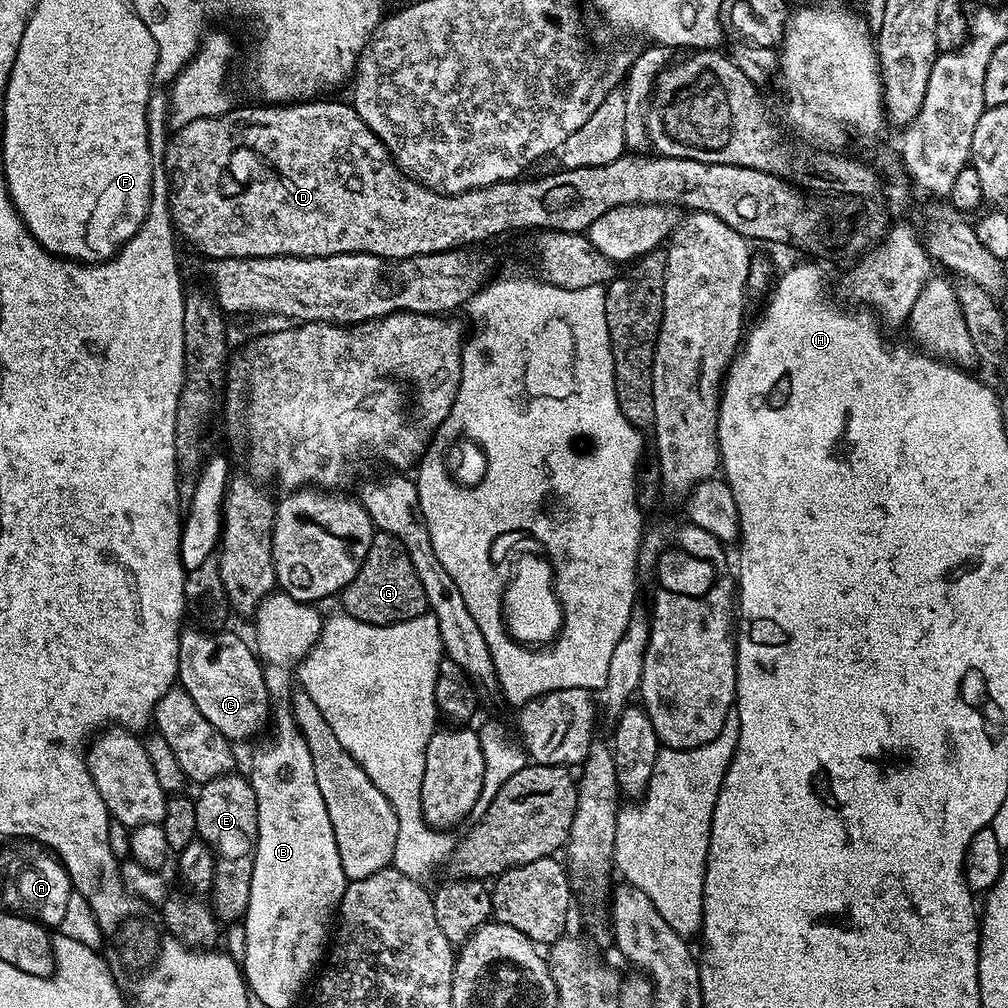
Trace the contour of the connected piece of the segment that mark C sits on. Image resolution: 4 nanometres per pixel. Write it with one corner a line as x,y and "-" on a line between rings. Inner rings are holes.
185,627
180,633
179,687
194,698
194,706
202,710
202,718
228,740
248,740
263,728
265,731
270,720
270,697
264,681
264,665
253,645
231,630
205,631
191,627

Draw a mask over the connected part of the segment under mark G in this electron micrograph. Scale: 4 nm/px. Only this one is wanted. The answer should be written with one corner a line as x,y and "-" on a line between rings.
381,531
373,535
370,550
358,574
344,587
344,591
339,593
338,600
344,603
343,615
353,616
367,624
400,624
403,620
418,618
428,612
426,590
414,570
414,562
410,562
410,554
406,554
406,546
402,546
397,536

